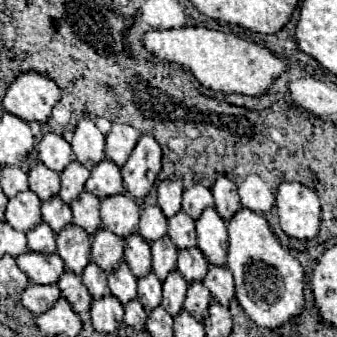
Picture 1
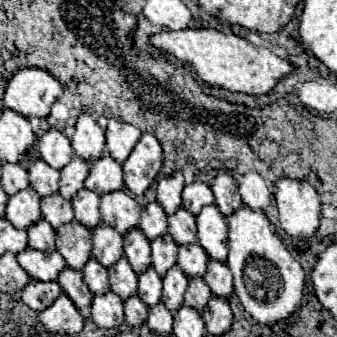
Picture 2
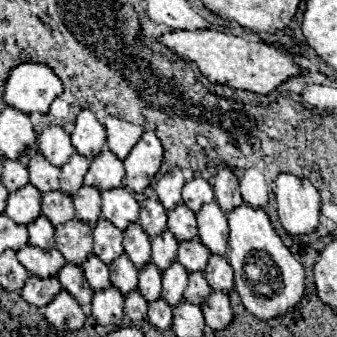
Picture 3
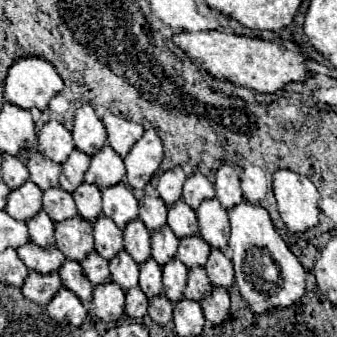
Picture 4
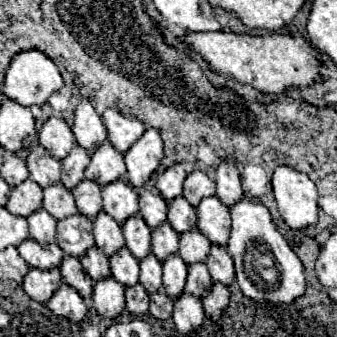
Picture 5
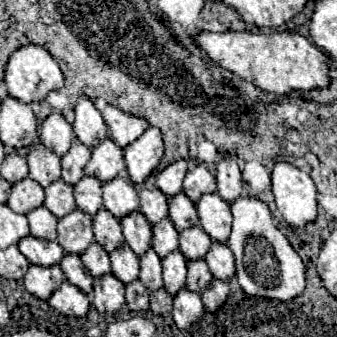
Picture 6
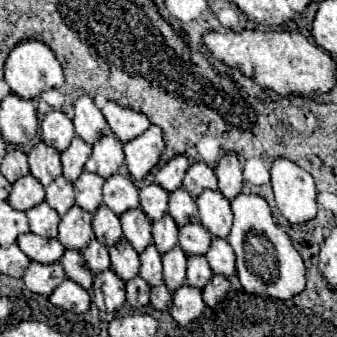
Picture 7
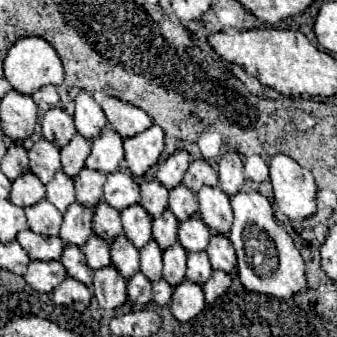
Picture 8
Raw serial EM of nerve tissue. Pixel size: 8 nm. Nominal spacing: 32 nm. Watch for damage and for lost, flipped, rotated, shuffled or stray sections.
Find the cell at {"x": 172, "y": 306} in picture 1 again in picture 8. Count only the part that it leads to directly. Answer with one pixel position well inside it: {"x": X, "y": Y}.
{"x": 174, "y": 260}

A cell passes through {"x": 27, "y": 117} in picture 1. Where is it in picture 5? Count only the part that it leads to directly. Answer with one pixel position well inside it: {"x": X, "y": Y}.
{"x": 32, "y": 78}

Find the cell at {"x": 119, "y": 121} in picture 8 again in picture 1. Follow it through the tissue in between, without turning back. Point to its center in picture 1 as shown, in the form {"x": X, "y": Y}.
{"x": 119, "y": 146}

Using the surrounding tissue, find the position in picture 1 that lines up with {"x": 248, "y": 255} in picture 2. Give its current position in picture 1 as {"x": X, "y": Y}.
{"x": 248, "y": 255}

